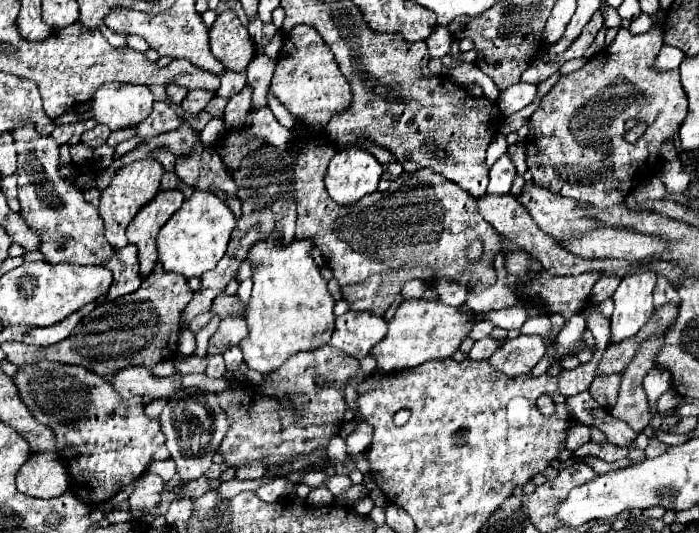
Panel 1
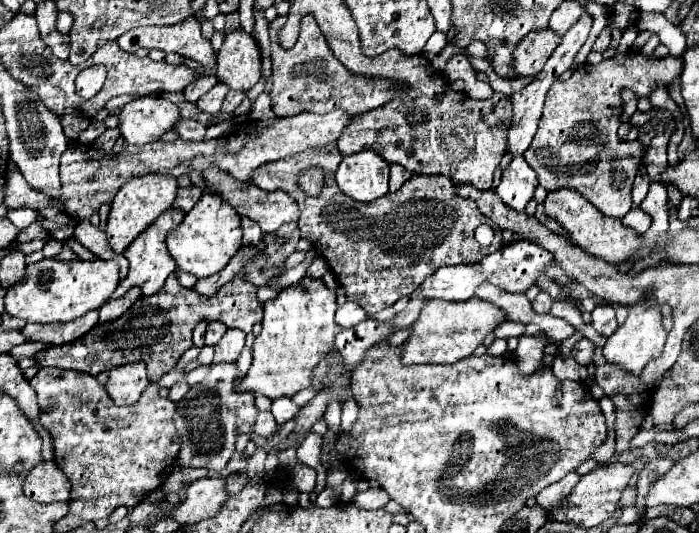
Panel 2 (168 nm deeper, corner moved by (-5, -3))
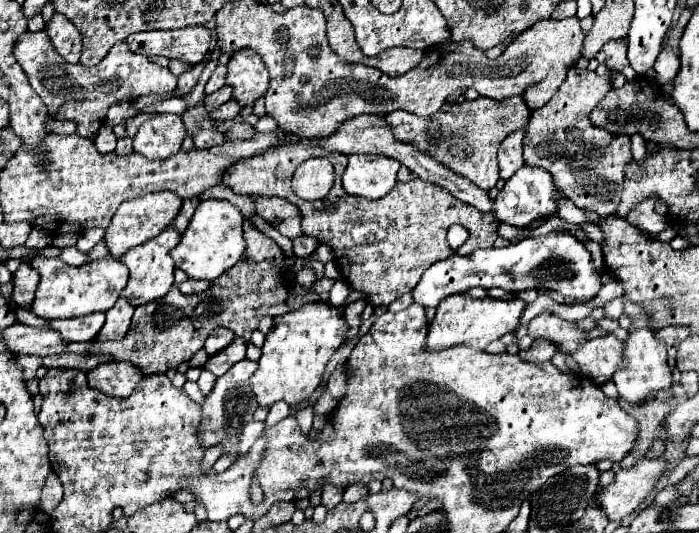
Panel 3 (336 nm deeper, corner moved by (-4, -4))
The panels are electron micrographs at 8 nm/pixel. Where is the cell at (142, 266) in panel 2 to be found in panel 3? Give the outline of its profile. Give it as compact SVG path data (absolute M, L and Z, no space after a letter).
M173 227L165 229L163 233L159 233L159 237L153 237L151 241L127 251L121 261L129 267L129 283L127 287L123 289L121 297L125 297L133 307L139 307L139 305L145 305L145 303L151 303L155 299L161 299L167 295L167 291L173 287L173 271L175 271L175 265L173 265L173 259L169 257L169 251L181 241L181 233L177 233Z

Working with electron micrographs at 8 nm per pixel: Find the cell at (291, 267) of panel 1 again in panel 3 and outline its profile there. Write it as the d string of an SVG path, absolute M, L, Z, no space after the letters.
M309 303L297 311L275 317L277 327L267 335L259 359L259 369L253 375L253 393L261 407L271 407L277 401L287 401L297 405L307 401L311 393L319 387L323 371L339 345L347 337L347 325L341 319L341 313L327 303Z

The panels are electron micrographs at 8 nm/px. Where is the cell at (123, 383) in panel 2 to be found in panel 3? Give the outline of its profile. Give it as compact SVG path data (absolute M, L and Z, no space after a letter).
M111 361L87 371L87 383L109 397L129 397L139 381L141 371L129 363Z

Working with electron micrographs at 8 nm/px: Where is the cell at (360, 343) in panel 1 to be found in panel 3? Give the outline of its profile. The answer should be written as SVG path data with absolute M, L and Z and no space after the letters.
M551 231L541 237L527 237L519 243L507 247L475 249L469 255L447 257L437 265L431 265L417 289L413 291L415 303L423 307L437 307L445 297L455 293L465 293L469 287L501 287L505 291L525 291L525 289L545 289L561 293L567 303L581 303L593 299L601 289L601 273L591 263L591 253L587 247L565 231Z

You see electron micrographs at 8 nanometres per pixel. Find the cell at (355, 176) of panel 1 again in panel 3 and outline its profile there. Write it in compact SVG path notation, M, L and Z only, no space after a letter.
M349 155L349 165L343 173L343 189L349 195L357 195L357 197L365 197L365 199L381 199L397 183L399 167L401 167L401 163L397 159L391 159L385 155Z

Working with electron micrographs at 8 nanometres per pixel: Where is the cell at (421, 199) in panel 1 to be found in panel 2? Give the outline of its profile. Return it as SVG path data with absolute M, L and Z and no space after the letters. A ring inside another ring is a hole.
M336 144L308 148L300 154L264 164L252 176L252 182L262 190L280 188L298 202L302 238L310 240L316 254L320 252L326 258L346 298L360 304L368 318L394 306L400 296L414 292L440 266L478 264L484 256L502 248L502 232L496 226L490 246L484 248L476 242L474 230L486 224L488 218L480 214L474 200L456 194L450 178L414 174L394 194L386 194L370 204L354 204L354 200L342 196L334 182L334 172L340 162L342 154ZM306 168L322 168L324 172L324 186L318 196L308 196L298 184L298 176Z

